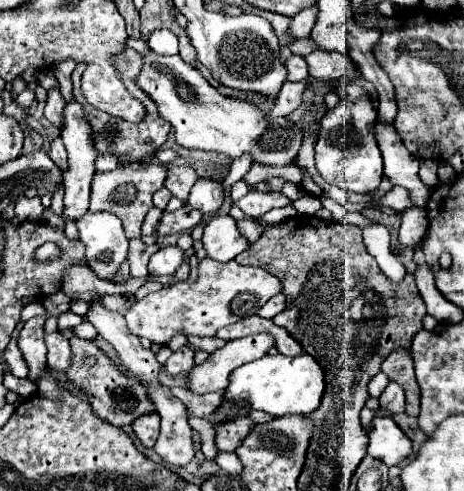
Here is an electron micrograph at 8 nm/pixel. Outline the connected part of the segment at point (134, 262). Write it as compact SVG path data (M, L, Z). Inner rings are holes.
M140 238L129 240L128 262L130 267L130 276L132 278L142 278L147 276L147 265L153 253L159 250L157 244L154 249L146 249Z

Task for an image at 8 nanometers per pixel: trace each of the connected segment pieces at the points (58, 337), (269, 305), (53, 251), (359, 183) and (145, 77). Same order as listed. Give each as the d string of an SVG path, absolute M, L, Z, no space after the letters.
M49 333L45 335L45 345L47 345L47 365L63 373L71 363L69 341L61 333Z
M278 293L273 298L271 298L259 311L257 314L260 317L266 319L272 319L275 315L279 314L286 307L285 296L283 293Z
M45 243L45 245L41 245L41 247L37 249L35 259L37 259L37 261L49 261L49 259L53 259L53 257L57 257L57 255L59 255L59 247L57 247L55 243Z
M343 81L339 87L339 95L341 103L335 109L329 109L321 119L319 139L315 143L317 171L327 183L337 185L343 191L371 193L379 187L383 179L383 159L373 137L377 111L363 87L353 81Z
M149 51L143 55L143 67L135 77L135 83L155 101L159 115L173 125L181 147L215 151L231 159L251 153L253 161L263 165L287 165L295 161L303 139L301 129L295 123L287 117L265 119L265 113L253 103L219 95L217 89L179 55L157 55L155 51Z

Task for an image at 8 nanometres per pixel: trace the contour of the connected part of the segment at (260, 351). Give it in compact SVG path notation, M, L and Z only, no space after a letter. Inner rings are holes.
M247 335L243 339L235 339L225 343L221 349L211 353L205 363L195 365L187 375L187 389L193 395L223 391L229 383L229 373L243 363L261 359L275 345L269 335Z

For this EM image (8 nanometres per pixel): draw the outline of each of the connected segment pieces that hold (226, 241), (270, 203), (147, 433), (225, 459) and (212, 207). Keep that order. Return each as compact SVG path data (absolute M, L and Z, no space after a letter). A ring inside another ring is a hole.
M225 215L225 217L213 217L207 225L205 225L205 233L203 233L203 247L207 257L225 263L235 259L239 253L243 253L249 245L245 241L245 237L239 233L235 219Z
M249 191L245 197L241 197L237 201L237 207L249 215L251 219L257 219L257 217L263 217L267 211L275 209L275 207L285 207L285 205L291 205L293 201L289 197L285 197L283 193L261 193L261 191Z
M147 415L141 417L133 423L133 431L137 435L137 439L145 445L145 447L153 447L159 435L159 415Z
M221 451L215 459L215 463L229 475L241 475L241 469L243 469L243 463L239 461L239 457L235 453L225 453Z
M199 177L191 189L189 205L201 213L215 213L223 205L223 187L213 177Z

